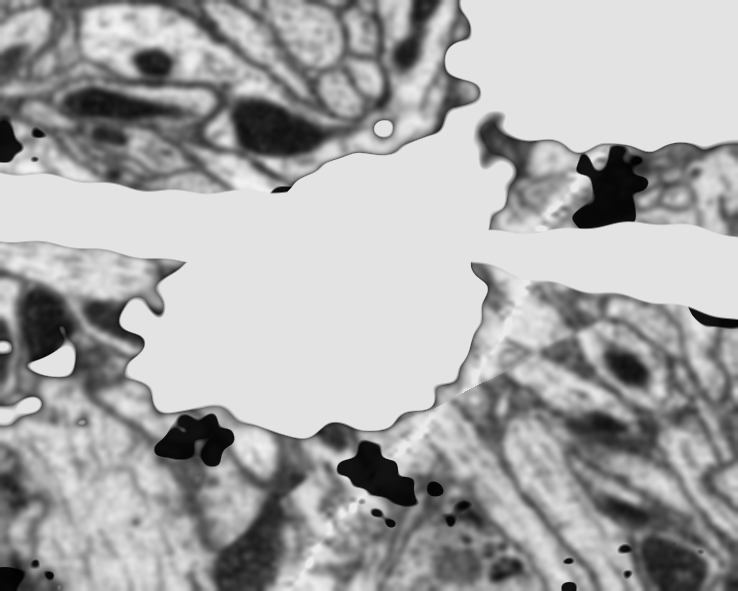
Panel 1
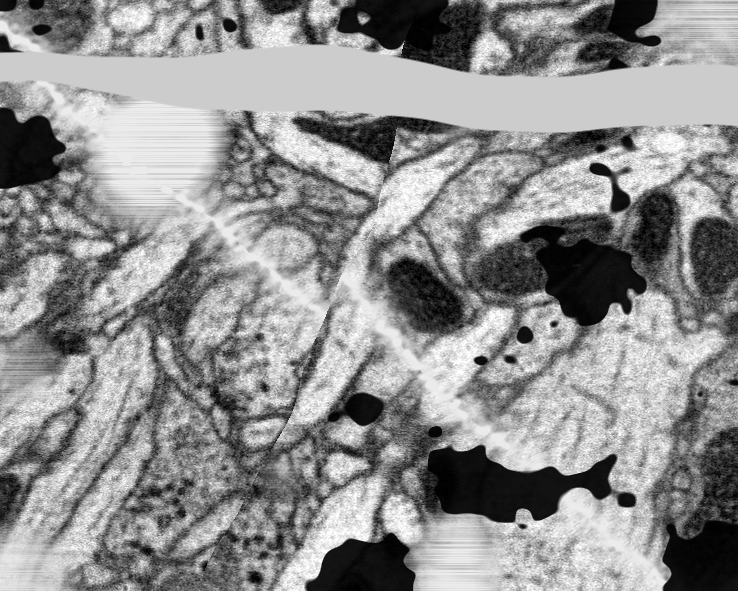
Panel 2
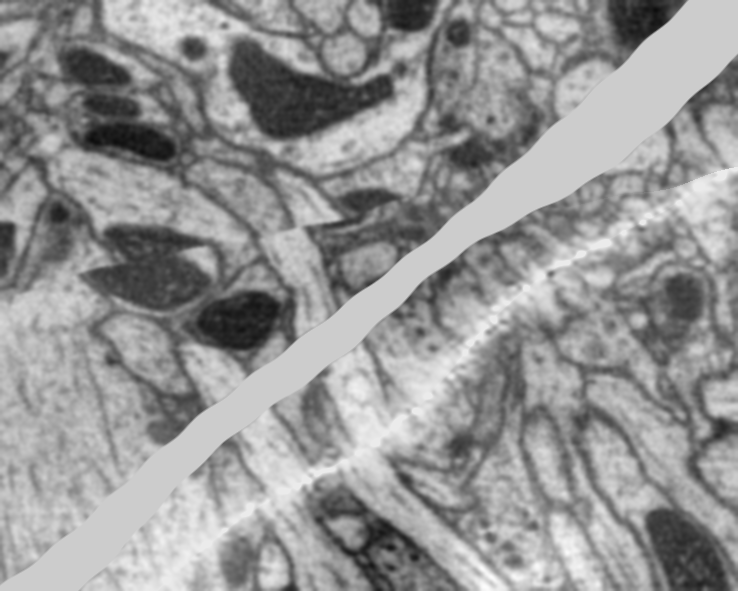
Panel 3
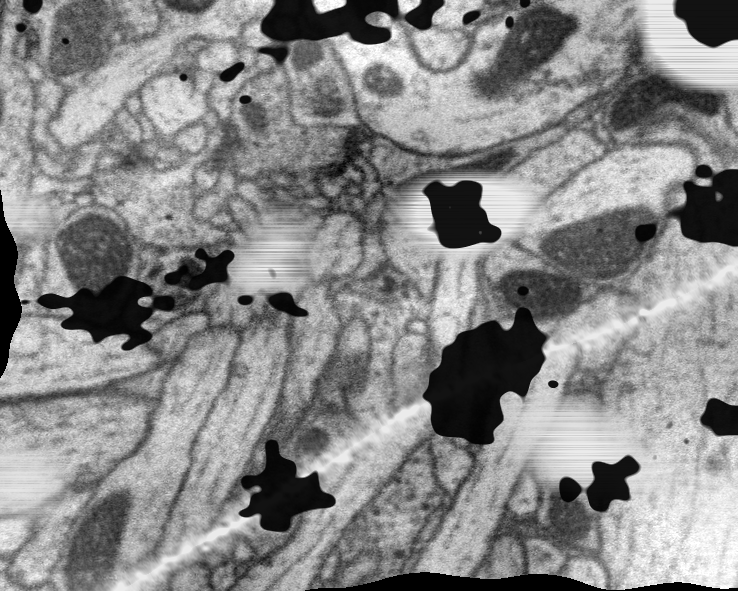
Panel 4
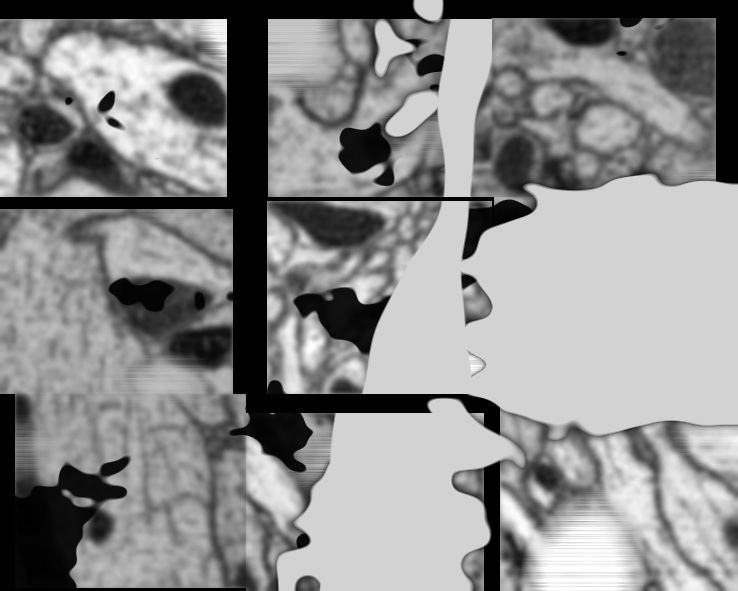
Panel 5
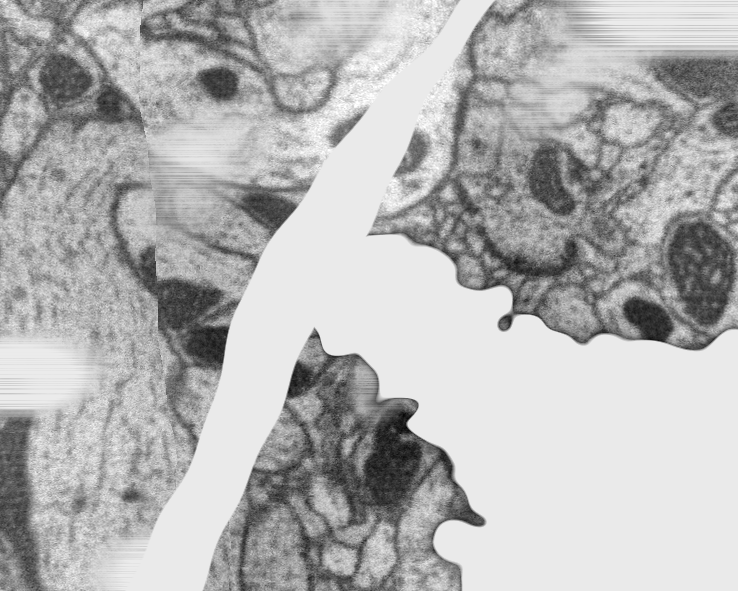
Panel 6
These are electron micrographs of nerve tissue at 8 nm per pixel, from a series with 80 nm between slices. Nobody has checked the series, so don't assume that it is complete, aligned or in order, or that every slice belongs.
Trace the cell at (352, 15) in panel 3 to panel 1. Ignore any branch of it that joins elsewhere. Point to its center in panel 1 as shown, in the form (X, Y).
(366, 75)

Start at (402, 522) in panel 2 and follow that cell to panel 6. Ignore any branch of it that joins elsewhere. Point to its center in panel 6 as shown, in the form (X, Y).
(341, 561)

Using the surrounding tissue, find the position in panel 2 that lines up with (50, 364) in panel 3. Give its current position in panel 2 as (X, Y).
(607, 366)

